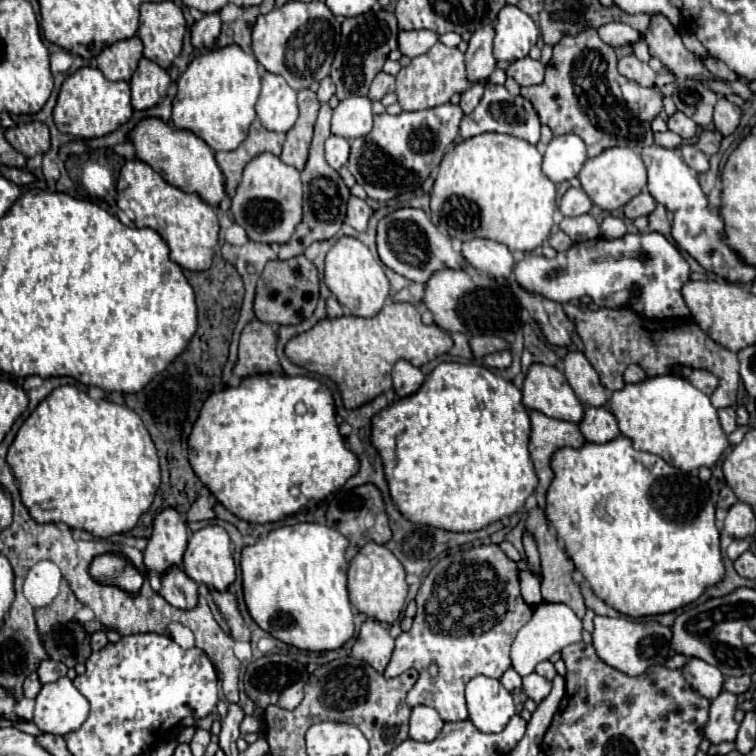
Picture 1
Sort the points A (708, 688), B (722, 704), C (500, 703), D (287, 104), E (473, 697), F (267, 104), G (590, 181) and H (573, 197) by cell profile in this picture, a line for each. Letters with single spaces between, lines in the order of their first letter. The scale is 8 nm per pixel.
A
B
C E
D F
G
H

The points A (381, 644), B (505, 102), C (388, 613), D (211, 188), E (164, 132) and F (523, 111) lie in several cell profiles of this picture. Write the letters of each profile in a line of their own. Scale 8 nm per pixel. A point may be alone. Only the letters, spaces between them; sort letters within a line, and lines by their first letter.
A
B F
C
D E

